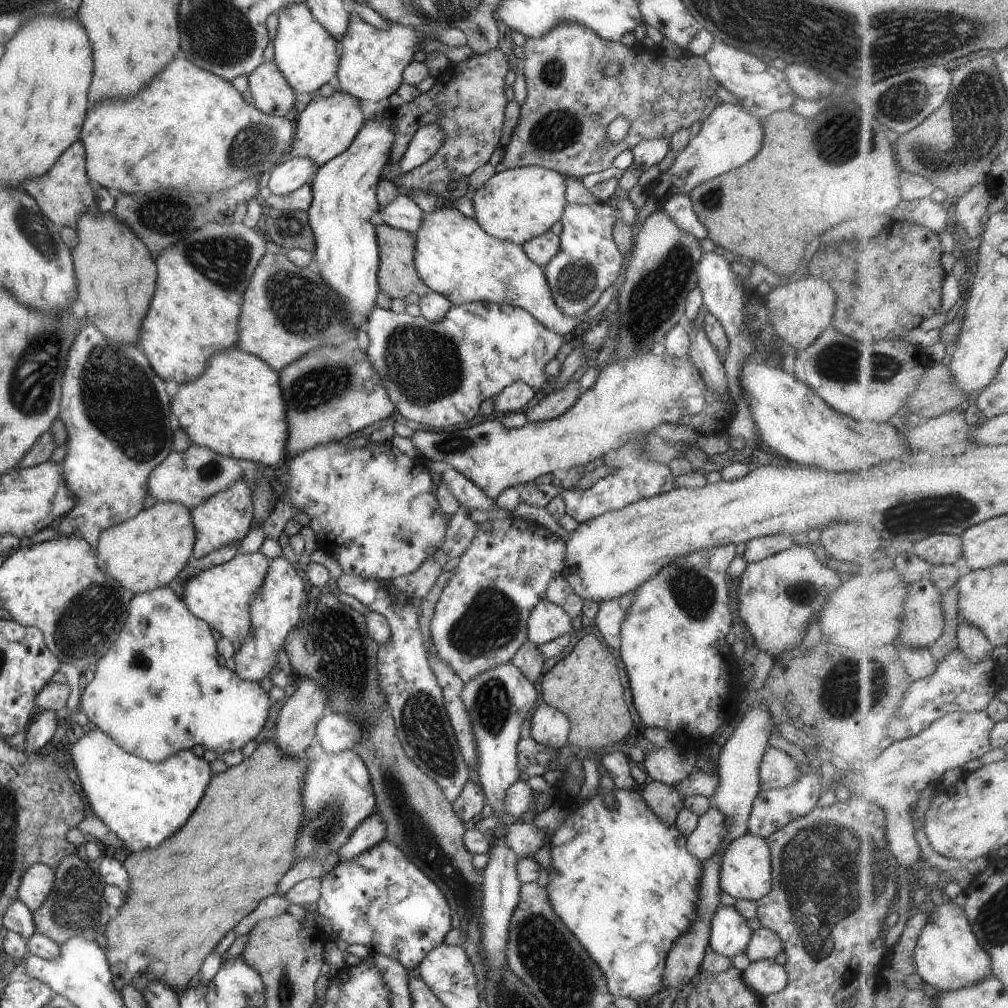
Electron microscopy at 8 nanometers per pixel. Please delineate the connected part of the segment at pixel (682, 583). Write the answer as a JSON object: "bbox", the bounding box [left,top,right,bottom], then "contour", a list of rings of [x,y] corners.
{"bbox":[619,545,739,740],"contour":[[[735,545],[693,551],[676,558],[633,590],[631,604],[620,624],[619,658],[627,674],[632,704],[642,727],[685,732],[701,740],[711,738],[721,724],[732,722],[738,708],[739,662],[729,651],[725,636],[731,628],[725,568],[735,558]]]}

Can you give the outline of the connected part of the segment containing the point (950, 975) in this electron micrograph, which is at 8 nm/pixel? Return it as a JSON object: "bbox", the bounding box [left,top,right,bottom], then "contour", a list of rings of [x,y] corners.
{"bbox":[914,902,993,993],"contour":[[[949,902],[935,906],[934,911],[928,915],[930,922],[923,929],[914,954],[918,974],[922,980],[941,993],[949,990],[963,990],[991,978],[993,959],[979,942],[965,909]]]}

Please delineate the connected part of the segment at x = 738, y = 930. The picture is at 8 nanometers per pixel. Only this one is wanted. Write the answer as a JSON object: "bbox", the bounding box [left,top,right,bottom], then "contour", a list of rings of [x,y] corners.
{"bbox":[709,906,752,959],"contour":[[[719,906],[713,911],[710,922],[709,948],[732,959],[744,952],[752,931],[745,923],[746,918],[733,906]]]}

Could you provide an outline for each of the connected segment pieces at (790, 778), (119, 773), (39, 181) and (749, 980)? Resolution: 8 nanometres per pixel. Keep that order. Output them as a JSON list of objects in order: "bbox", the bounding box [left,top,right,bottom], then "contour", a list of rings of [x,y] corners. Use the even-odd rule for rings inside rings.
[{"bbox":[758,746,801,791],"contour":[[[766,746],[758,768],[761,791],[789,786],[801,775],[798,765],[791,756],[780,749]]]},{"bbox":[71,728,212,852],"contour":[[[99,728],[83,734],[73,744],[71,756],[81,788],[87,794],[89,811],[133,852],[155,848],[181,828],[203,797],[212,776],[199,750],[179,750],[163,758],[163,762],[148,762],[125,752]]]},{"bbox":[20,140,99,229],"contour":[[[79,140],[73,142],[45,174],[35,179],[25,178],[20,183],[20,188],[35,200],[42,215],[57,227],[75,229],[75,222],[78,222],[79,214],[99,213],[93,198],[93,185],[85,174],[84,154],[83,144]]]},{"bbox":[742,959,786,999],"contour":[[[771,959],[750,962],[742,971],[743,983],[760,999],[780,992],[786,984],[783,966]]]}]

